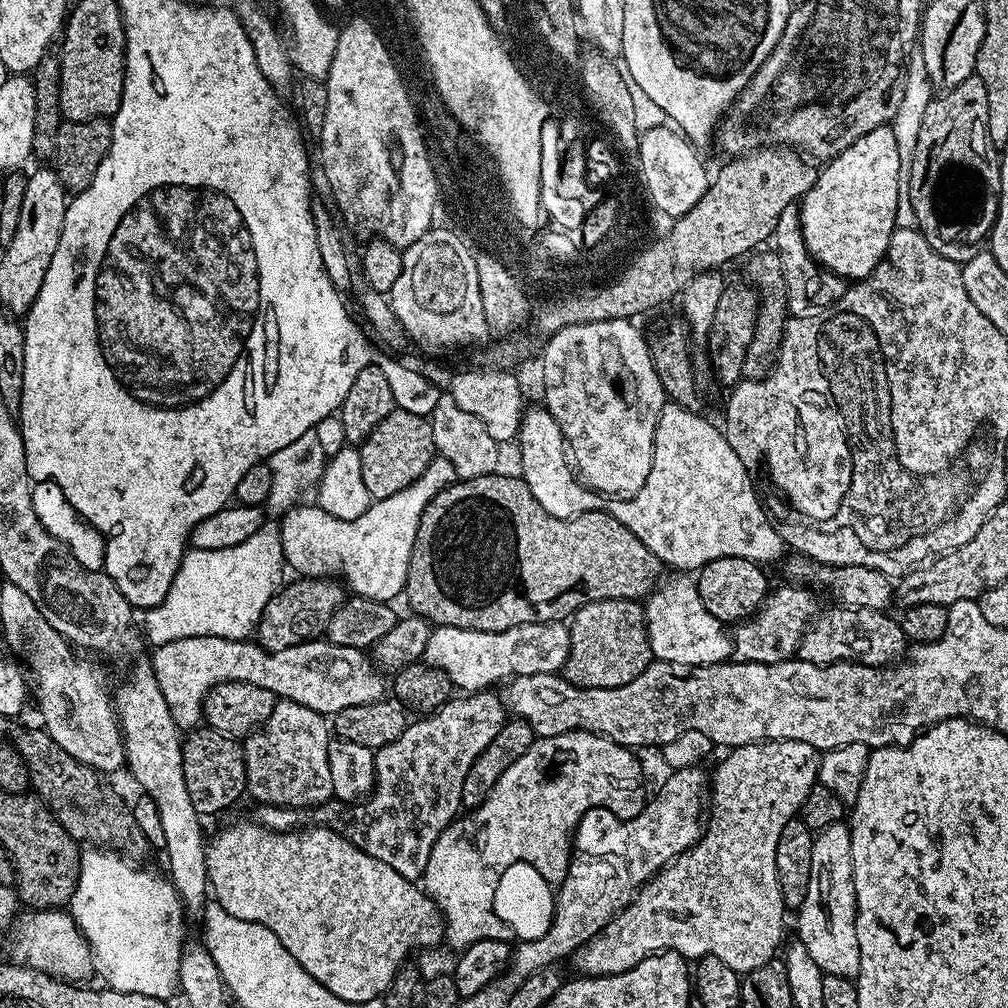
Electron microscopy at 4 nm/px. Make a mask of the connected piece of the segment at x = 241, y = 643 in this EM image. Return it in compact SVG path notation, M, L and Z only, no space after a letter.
M199 636L157 644L151 651L150 667L162 690L162 698L166 698L166 706L170 706L176 727L181 730L195 729L201 723L208 692L222 682L250 682L254 686L270 688L278 698L310 706L310 710L325 718L346 710L346 706L373 704L386 696L385 673L361 649L338 646L327 638L267 652L259 642L251 639Z

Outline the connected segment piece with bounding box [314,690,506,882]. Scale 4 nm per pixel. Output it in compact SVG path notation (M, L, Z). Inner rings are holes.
M481 690L471 694L461 695L443 704L437 712L425 715L417 722L409 723L401 736L394 738L386 746L378 749L379 755L400 756L400 772L388 760L381 759L376 765L376 783L363 802L351 805L352 816L348 816L349 805L345 801L331 799L326 804L317 804L314 815L319 823L326 828L332 828L340 836L344 836L354 846L358 846L366 854L386 862L386 866L394 866L402 878L413 882L419 881L426 870L426 862L430 862L430 850L434 842L446 830L453 820L457 819L462 805L462 782L466 782L466 773L474 766L474 758L490 746L494 734L502 730L506 719L504 701L495 691Z

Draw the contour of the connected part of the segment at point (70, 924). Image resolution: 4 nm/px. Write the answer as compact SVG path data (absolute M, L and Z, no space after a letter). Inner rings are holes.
M24 910L15 917L10 929L12 941L8 948L12 951L11 959L27 968L44 972L53 980L84 982L88 975L93 975L94 961L92 947L88 939L80 932L71 915L64 910Z

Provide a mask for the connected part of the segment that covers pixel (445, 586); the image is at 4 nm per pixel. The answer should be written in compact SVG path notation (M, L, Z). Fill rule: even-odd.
M479 476L473 480L457 479L446 490L442 490L428 503L426 510L420 519L418 534L414 538L414 550L410 558L410 570L406 578L404 592L408 596L408 604L413 613L424 617L433 625L454 626L466 630L478 630L479 632L501 632L510 630L514 626L523 624L551 624L553 622L564 622L577 612L582 606L586 606L595 600L638 600L643 601L652 595L661 583L662 565L660 559L644 545L641 540L618 518L614 518L609 512L603 510L589 510L573 515L570 520L558 518L555 512L548 512L544 509L540 499L532 493L531 484L517 476Z

